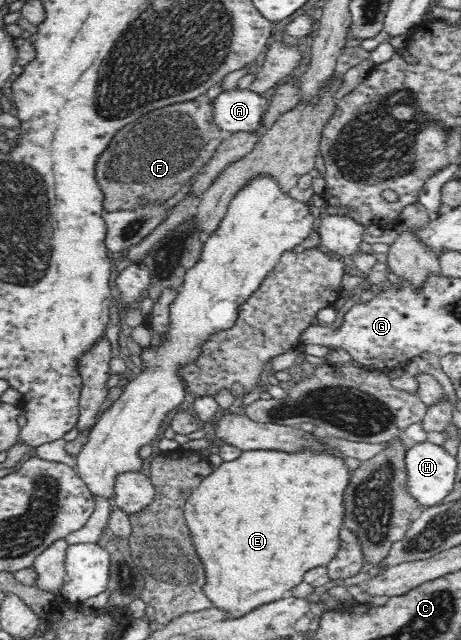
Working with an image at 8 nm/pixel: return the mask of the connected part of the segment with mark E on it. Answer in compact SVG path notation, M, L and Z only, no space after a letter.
M277 450L243 451L237 460L223 462L208 478L201 480L193 494L187 498L184 504L184 519L190 528L193 546L197 551L197 556L201 559L203 573L206 577L202 592L206 594L215 608L226 612L226 618L241 618L241 615L249 614L259 606L285 598L293 586L304 582L305 574L309 570L327 566L333 560L340 547L339 533L345 516L343 496L352 475L345 469L345 465L344 459L329 453L313 453L313 451L285 453Z

